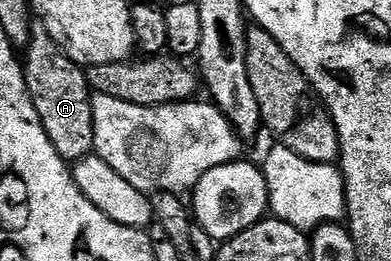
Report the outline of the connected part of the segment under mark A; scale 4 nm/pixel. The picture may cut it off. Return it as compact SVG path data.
M41 26L35 27L29 33L26 50L26 56L24 52L26 89L52 146L56 146L56 154L60 154L60 158L67 162L83 160L85 156L94 152L94 123L92 122L92 102L90 101L92 93L86 81L83 65L77 64L72 57L67 56L48 34L48 30Z

